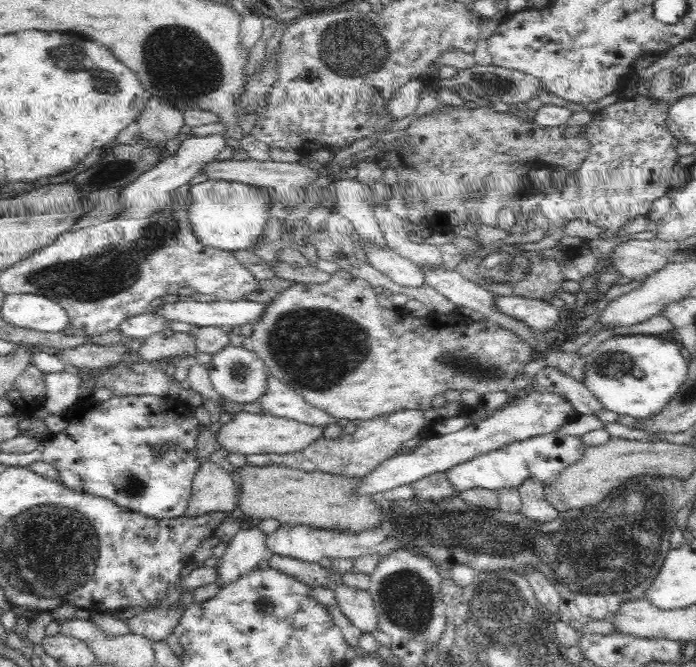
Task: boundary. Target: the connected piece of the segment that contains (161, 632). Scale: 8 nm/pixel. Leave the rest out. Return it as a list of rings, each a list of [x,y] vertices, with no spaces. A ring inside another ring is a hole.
[[[166,606],[142,611],[127,620],[132,634],[143,636],[153,642],[171,640],[172,631],[184,614],[184,607]]]

